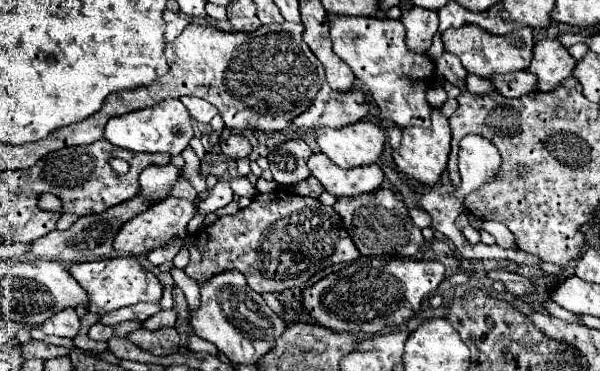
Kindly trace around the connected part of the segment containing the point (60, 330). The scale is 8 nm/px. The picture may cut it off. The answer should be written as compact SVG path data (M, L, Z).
M67 308L67 310L57 312L55 316L51 316L51 320L45 320L41 324L41 330L45 334L53 334L53 336L75 338L75 334L79 332L79 318L77 318L73 308Z

